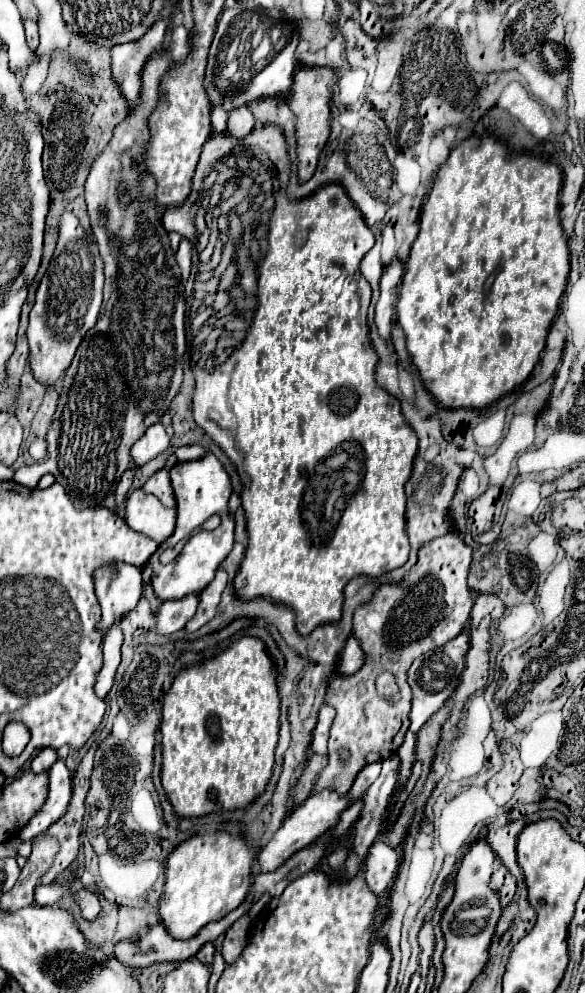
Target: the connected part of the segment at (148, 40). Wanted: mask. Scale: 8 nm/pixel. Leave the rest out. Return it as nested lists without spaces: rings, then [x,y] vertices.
[[[169,6],[163,12],[161,22],[149,28],[149,32],[129,44],[119,44],[111,48],[111,74],[113,82],[121,90],[121,96],[127,100],[129,108],[139,106],[139,96],[141,96],[141,82],[143,82],[143,68],[147,60],[153,54],[161,54],[161,44],[167,28],[167,12]]]

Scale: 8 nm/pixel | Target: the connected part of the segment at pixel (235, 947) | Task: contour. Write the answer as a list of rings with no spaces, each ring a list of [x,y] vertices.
[[[241,916],[225,934],[225,940],[223,940],[223,948],[221,948],[221,954],[225,958],[227,964],[233,964],[237,960],[237,956],[241,954],[241,950],[245,948],[247,944],[247,934],[249,934],[249,918],[247,916]]]

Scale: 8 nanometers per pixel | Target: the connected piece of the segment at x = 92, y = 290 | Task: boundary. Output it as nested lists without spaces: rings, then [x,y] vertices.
[[[65,212],[59,218],[59,238],[45,276],[41,278],[35,304],[29,312],[29,364],[35,380],[53,386],[69,368],[83,336],[95,326],[101,308],[103,262],[93,238],[81,228],[77,216]]]

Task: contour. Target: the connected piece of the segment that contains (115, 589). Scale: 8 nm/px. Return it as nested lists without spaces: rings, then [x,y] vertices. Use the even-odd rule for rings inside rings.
[[[113,564],[95,574],[95,594],[103,610],[99,630],[107,628],[121,620],[129,610],[133,610],[143,592],[141,568],[127,564]]]

